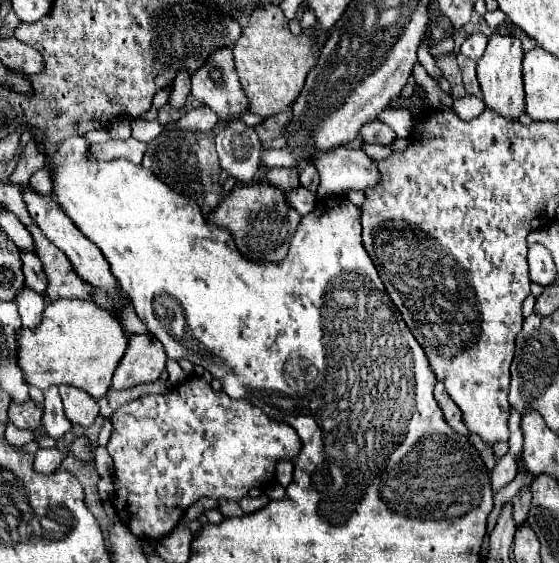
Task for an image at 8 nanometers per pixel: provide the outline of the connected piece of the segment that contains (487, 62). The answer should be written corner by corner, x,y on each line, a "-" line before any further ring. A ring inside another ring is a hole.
494,31
488,37
488,45
484,55
478,59
478,81
484,93
484,103
488,109
494,109
496,113
508,117
508,119
518,119
518,115
524,113
524,83
522,83
522,43
518,37

